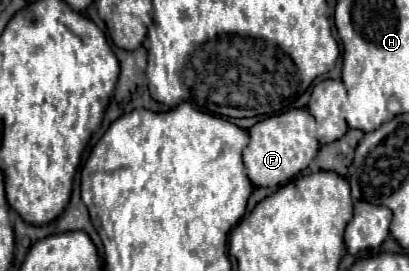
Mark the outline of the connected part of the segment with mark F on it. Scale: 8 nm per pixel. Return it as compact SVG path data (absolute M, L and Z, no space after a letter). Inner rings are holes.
M290 109L286 113L262 119L248 129L250 145L244 149L244 165L248 169L250 181L256 187L276 187L288 183L300 171L304 171L318 151L318 141L308 131L308 127L314 123L316 121L308 109Z

